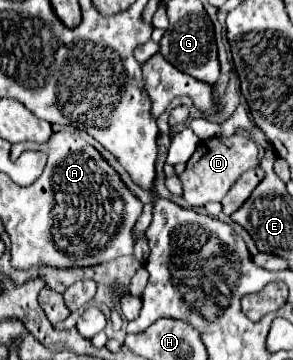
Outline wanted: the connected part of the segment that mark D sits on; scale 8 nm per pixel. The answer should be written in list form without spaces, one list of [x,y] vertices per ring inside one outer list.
[[[240,134],[234,136],[214,136],[198,144],[194,154],[188,160],[186,170],[180,174],[180,182],[184,186],[182,198],[190,206],[206,206],[212,200],[222,200],[228,190],[236,184],[236,180],[250,168],[258,166],[258,146],[254,140],[244,138]]]

